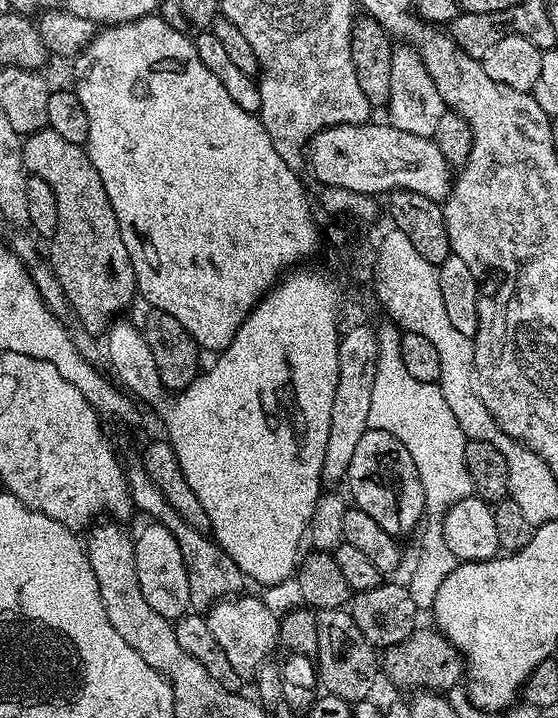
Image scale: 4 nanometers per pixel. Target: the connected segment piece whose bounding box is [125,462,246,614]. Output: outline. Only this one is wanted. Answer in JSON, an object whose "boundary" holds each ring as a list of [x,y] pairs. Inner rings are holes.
{"boundary":[[[143,463],[128,464],[125,469],[127,474],[128,489],[131,492],[133,507],[140,513],[144,512],[155,523],[166,526],[175,541],[178,542],[182,553],[182,560],[186,566],[187,581],[189,583],[190,604],[189,607],[198,614],[209,610],[218,599],[230,598],[239,595],[243,591],[243,584],[246,584],[246,577],[240,567],[207,533],[194,530],[166,498],[162,497],[162,492],[158,490],[154,482],[150,481],[150,476],[146,474]]]}

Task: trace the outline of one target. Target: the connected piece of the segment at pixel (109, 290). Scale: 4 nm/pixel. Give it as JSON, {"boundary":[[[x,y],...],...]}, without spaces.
{"boundary":[[[50,127],[23,137],[20,153],[25,169],[41,176],[54,192],[54,202],[58,202],[58,230],[47,245],[47,263],[58,278],[58,286],[62,286],[71,315],[80,319],[79,327],[89,334],[103,333],[138,296],[134,266],[130,254],[126,254],[126,242],[122,242],[114,206],[106,198],[106,186],[87,151],[66,142]]]}

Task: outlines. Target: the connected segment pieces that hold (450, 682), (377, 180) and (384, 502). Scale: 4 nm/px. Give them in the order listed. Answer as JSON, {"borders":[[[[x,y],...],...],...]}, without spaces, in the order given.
{"borders":[[[[418,626],[402,642],[383,649],[382,672],[396,688],[447,693],[466,676],[464,657],[435,627]]],[[[390,122],[383,123],[336,124],[332,128],[322,129],[317,136],[313,136],[306,145],[306,164],[308,160],[308,168],[317,180],[317,185],[350,190],[373,198],[379,197],[379,192],[387,194],[401,188],[437,202],[447,200],[448,193],[452,191],[450,165],[446,158],[442,158],[442,150],[438,150],[435,139],[418,134],[406,134],[406,130],[398,130]]],[[[369,428],[366,434],[362,434],[354,458],[350,458],[347,484],[350,500],[352,495],[351,503],[370,514],[370,518],[374,518],[374,522],[391,536],[403,538],[407,532],[415,533],[421,527],[425,519],[424,491],[418,478],[418,466],[414,466],[410,450],[406,450],[394,434],[377,428]]]]}

